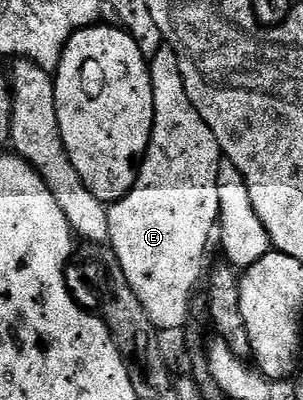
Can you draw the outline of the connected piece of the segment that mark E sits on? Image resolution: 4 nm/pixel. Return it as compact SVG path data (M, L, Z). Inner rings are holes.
M164 46L153 60L148 61L148 66L155 102L151 142L147 146L144 160L141 161L141 168L137 171L137 181L133 189L122 200L108 205L107 222L111 251L126 275L131 290L142 302L151 322L166 334L188 322L189 299L193 296L193 287L200 280L202 283L203 273L206 271L205 251L209 248L209 239L212 236L214 239L215 229L221 219L217 179L223 157L215 134L211 134L211 126L207 126L200 114L189 106L173 51Z

